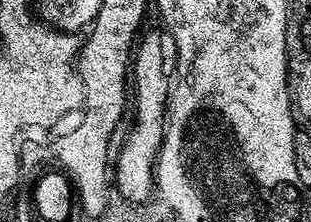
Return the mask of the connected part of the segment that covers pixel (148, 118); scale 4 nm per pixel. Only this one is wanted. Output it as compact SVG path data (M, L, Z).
M166 30L151 31L147 36L144 34L138 40L133 51L133 107L135 103L135 124L131 127L131 132L127 135L127 140L123 143L123 148L119 151L119 156L113 159L113 183L119 186L117 195L122 199L134 204L146 204L156 190L157 184L153 174L156 162L159 158L159 150L163 144L163 129L167 117L167 101L171 93L173 82L173 64L176 62L175 42Z

